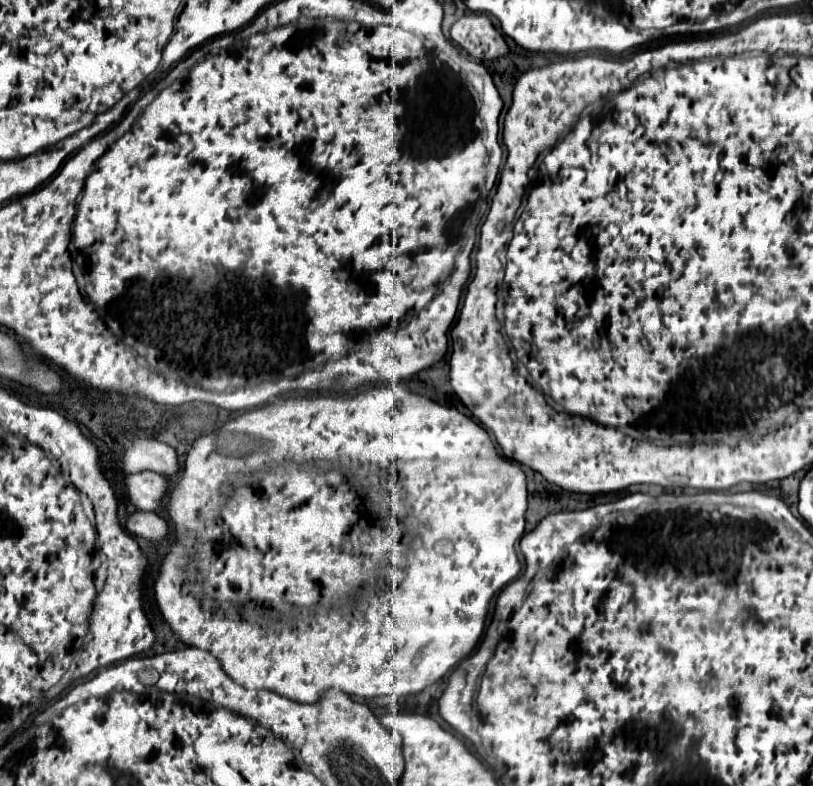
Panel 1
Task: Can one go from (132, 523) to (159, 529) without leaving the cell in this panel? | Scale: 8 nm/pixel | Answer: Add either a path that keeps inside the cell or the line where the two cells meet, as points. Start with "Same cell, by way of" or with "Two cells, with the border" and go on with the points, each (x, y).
Same cell, by way of (145, 523)

